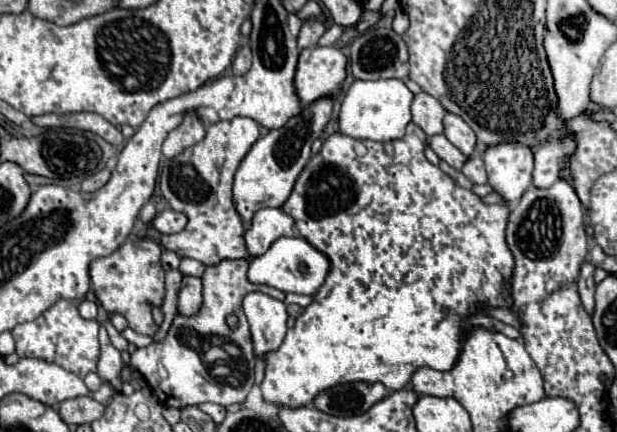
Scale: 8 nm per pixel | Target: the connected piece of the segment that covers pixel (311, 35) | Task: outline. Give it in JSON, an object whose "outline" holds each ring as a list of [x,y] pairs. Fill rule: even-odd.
{"outline":[[[306,19],[302,29],[300,29],[300,37],[298,37],[298,49],[306,49],[318,43],[318,39],[324,33],[324,25],[318,19]]]}

